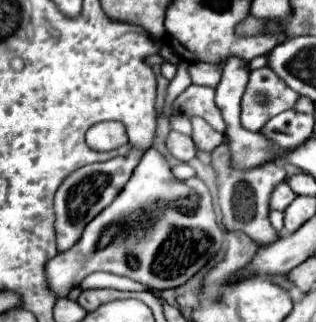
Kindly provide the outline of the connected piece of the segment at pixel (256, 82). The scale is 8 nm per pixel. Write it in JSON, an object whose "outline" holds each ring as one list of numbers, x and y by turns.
{"outline":[[270,68,252,70,242,98,240,122,250,132,258,132,272,116,292,108,300,94,292,92]]}

